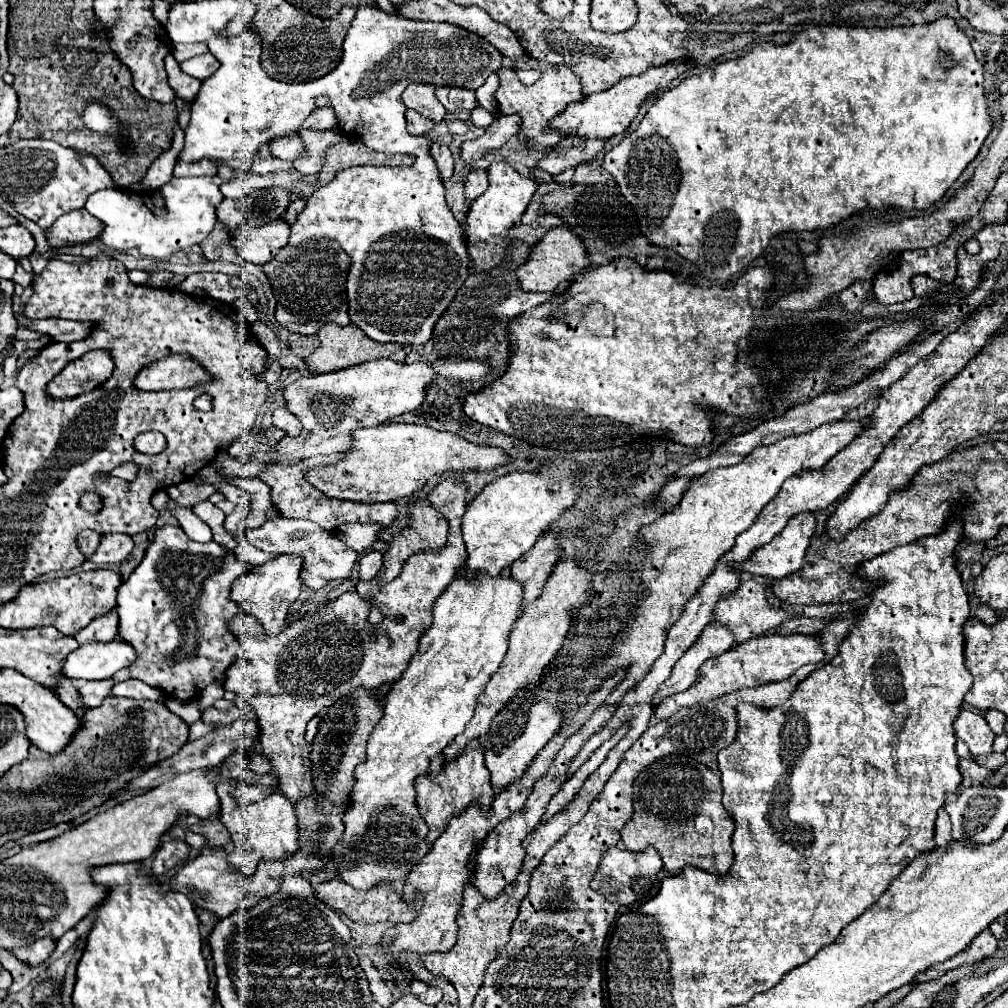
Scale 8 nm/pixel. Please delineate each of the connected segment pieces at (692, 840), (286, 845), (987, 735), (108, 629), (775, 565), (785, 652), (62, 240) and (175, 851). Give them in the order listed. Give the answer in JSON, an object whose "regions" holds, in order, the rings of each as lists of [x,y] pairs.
{"regions":[[[[674,753],[650,763],[634,781],[634,813],[622,827],[622,843],[630,851],[644,851],[652,845],[670,873],[680,873],[684,865],[694,865],[716,875],[724,875],[732,865],[730,839],[734,821],[722,807],[720,773]]],[[[220,781],[216,787],[220,797],[220,819],[230,829],[234,839],[234,851],[230,853],[232,867],[238,873],[252,875],[260,859],[282,859],[286,855],[292,855],[298,849],[294,803],[288,797],[284,797],[280,789],[276,789],[262,801],[240,805],[240,801],[234,795],[234,789],[236,789],[236,781]]],[[[964,709],[954,721],[954,733],[962,739],[972,755],[986,755],[992,753],[994,731],[986,723],[986,719],[970,709]]],[[[110,609],[106,615],[98,615],[88,627],[84,627],[80,633],[76,633],[76,639],[80,645],[88,641],[112,641],[118,635],[118,613],[116,609]]],[[[800,513],[796,517],[792,517],[786,527],[766,545],[762,545],[760,549],[756,549],[746,561],[742,561],[738,565],[740,571],[744,573],[750,573],[754,577],[774,577],[774,579],[782,579],[794,571],[798,571],[804,563],[804,553],[808,549],[808,543],[810,543],[810,537],[814,535],[816,531],[816,521],[814,521],[814,515],[812,513]]],[[[762,635],[762,637],[752,637],[744,643],[734,645],[732,649],[722,653],[720,657],[708,659],[700,667],[696,683],[692,687],[688,687],[686,691],[664,697],[660,701],[660,705],[656,705],[654,717],[660,719],[660,721],[666,721],[684,707],[704,703],[704,701],[712,701],[720,695],[730,693],[730,691],[744,689],[744,687],[758,687],[758,685],[772,683],[772,681],[782,681],[784,677],[790,677],[798,667],[802,667],[806,663],[818,663],[820,659],[824,659],[824,651],[820,649],[818,639],[812,637],[812,635],[788,635],[788,637]]],[[[78,209],[60,217],[60,221],[56,221],[50,231],[46,231],[46,235],[52,247],[64,247],[72,245],[74,241],[80,243],[96,239],[96,229],[100,229],[100,225],[96,225],[96,219],[86,209]]],[[[184,839],[166,841],[152,861],[152,875],[162,875],[174,867],[180,867],[190,855],[190,845]]]]}

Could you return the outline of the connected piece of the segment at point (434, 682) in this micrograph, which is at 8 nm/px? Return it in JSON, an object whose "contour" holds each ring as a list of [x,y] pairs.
{"contour":[[[456,577],[436,599],[432,609],[432,627],[422,635],[420,645],[408,663],[408,669],[400,675],[398,681],[390,685],[390,691],[384,699],[384,717],[378,721],[374,733],[368,739],[368,759],[356,767],[352,805],[342,817],[346,825],[344,841],[334,849],[336,871],[340,873],[340,879],[348,881],[352,887],[370,889],[380,881],[400,881],[430,851],[430,843],[424,841],[428,827],[420,819],[414,803],[414,781],[418,775],[428,773],[430,759],[440,755],[442,749],[456,735],[460,735],[466,723],[474,717],[478,697],[484,693],[486,683],[498,671],[508,651],[508,633],[518,619],[520,599],[522,585],[512,581],[512,577],[486,577],[484,581],[476,581],[476,585],[468,585]]]}

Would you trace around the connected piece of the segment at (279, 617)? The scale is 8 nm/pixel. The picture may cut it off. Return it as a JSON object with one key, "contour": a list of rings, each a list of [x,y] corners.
{"contour":[[[282,555],[264,565],[256,565],[252,573],[244,573],[244,577],[236,579],[230,597],[240,605],[244,613],[250,613],[258,619],[266,635],[278,635],[284,629],[284,619],[290,603],[294,603],[302,591],[300,569],[302,569],[300,555]]]}

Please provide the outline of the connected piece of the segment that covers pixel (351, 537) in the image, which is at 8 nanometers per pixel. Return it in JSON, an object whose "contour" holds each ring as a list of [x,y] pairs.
{"contour":[[[350,523],[350,525],[342,525],[338,529],[338,537],[348,547],[352,547],[356,553],[364,553],[364,551],[372,549],[372,545],[376,541],[380,541],[380,531],[384,531],[384,529],[388,529],[388,527],[380,525],[380,523],[368,523],[368,525]]]}

